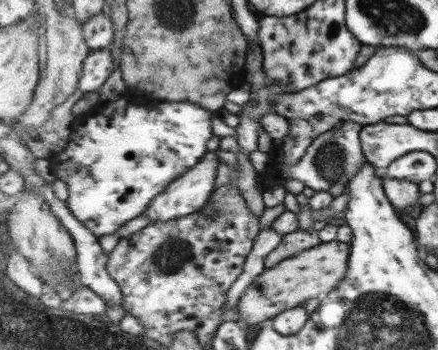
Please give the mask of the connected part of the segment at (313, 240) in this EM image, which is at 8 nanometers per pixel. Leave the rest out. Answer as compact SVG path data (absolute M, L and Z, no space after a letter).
M312 228L284 235L279 247L266 257L266 267L275 267L283 260L289 259L301 251L317 247L322 242L319 232Z

